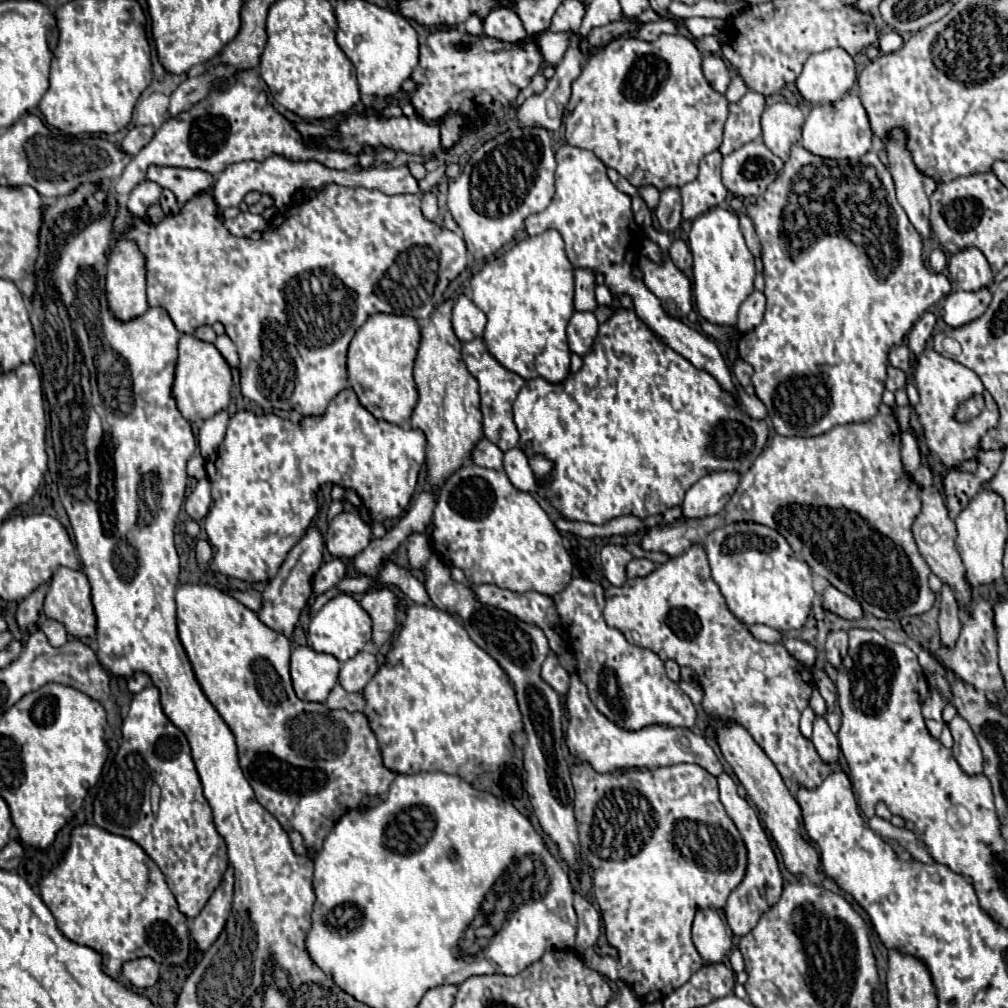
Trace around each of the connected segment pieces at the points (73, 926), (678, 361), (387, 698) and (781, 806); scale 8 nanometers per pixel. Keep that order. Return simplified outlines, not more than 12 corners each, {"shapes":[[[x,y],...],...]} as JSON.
{"shapes":[[[70,835],[40,881],[58,929],[118,977],[182,967],[188,919],[140,845]],[[634,309],[526,381],[566,519],[664,513],[768,439]],[[406,609],[366,685],[384,765],[472,783],[524,729],[506,671]],[[712,721],[718,745],[786,869],[820,885],[802,809],[744,727]]]}

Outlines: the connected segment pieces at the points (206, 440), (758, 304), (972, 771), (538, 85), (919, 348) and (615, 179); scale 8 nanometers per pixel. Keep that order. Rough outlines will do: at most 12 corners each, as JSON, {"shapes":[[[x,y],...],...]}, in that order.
{"shapes":[[[226,411],[204,421],[198,433],[202,457],[210,457],[228,427]],[[754,291],[740,307],[740,333],[762,323],[766,297]],[[950,721],[952,755],[968,775],[982,773],[984,757],[966,721]],[[534,75],[522,97],[542,93],[546,89],[546,77]],[[926,313],[914,323],[908,347],[914,355],[924,351],[936,325],[936,315]],[[608,169],[608,177],[622,193],[636,195],[636,189],[618,171]]]}

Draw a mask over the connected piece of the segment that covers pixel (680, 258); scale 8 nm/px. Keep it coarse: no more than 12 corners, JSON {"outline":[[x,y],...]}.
{"outline":[[674,239],[668,253],[674,265],[690,277],[692,253],[682,239]]}

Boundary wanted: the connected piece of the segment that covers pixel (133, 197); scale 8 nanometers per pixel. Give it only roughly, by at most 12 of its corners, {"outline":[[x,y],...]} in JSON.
{"outline":[[140,181],[132,189],[126,207],[134,217],[146,217],[158,203],[162,187]]}

